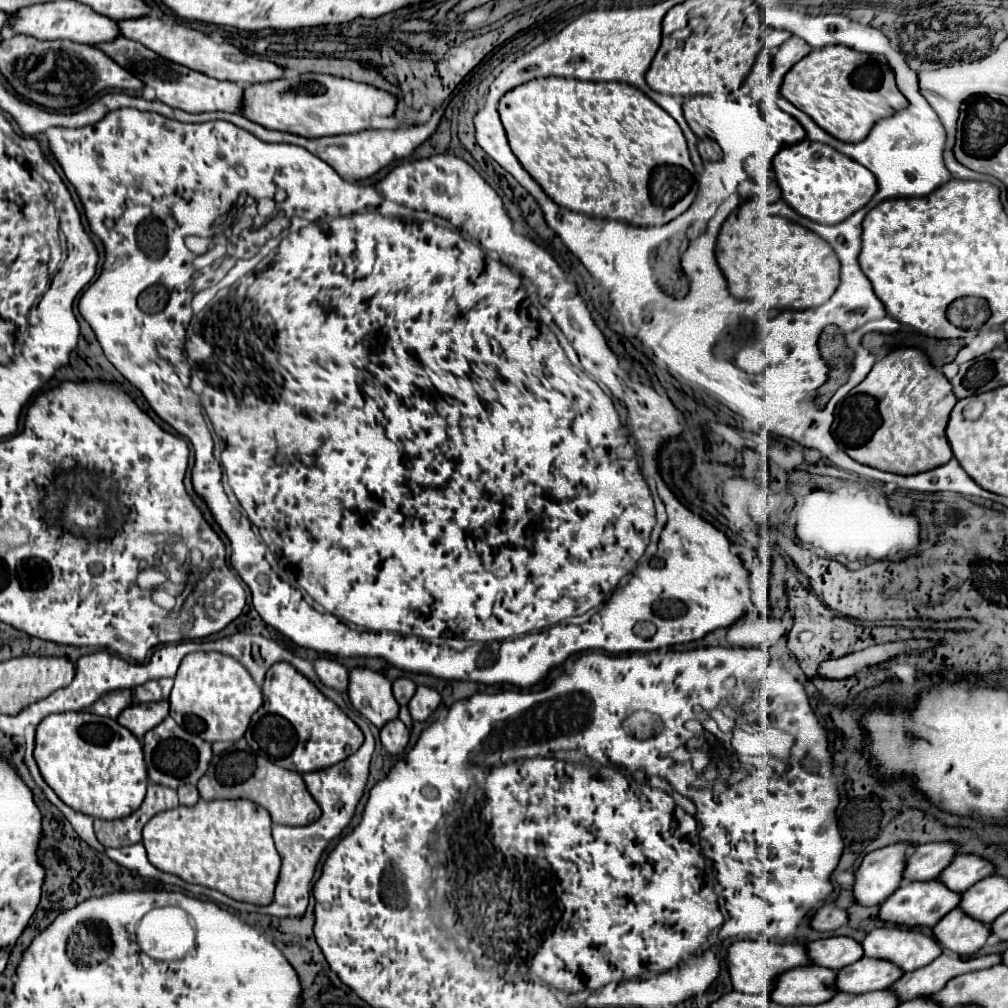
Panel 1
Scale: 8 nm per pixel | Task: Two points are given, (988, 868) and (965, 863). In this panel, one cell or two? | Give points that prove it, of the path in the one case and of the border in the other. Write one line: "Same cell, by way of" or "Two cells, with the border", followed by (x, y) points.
Same cell, by way of (988, 866)

